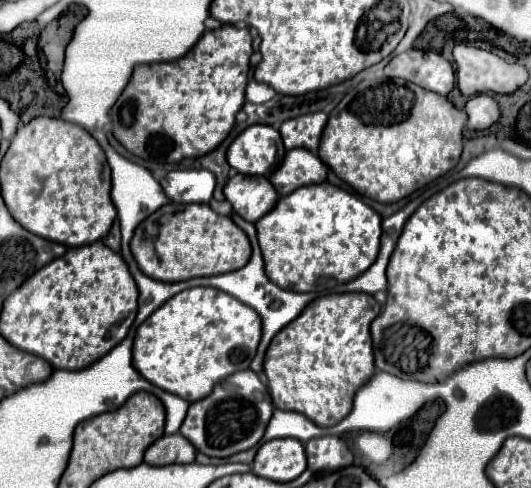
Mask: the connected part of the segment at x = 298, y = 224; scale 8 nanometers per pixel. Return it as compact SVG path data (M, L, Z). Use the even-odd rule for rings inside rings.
M330 182L302 186L280 198L272 212L264 214L256 222L266 276L280 288L292 292L324 292L336 284L344 284L360 276L376 260L382 232L380 222L382 218L370 206L366 206L358 196L346 192L344 188L338 188Z

